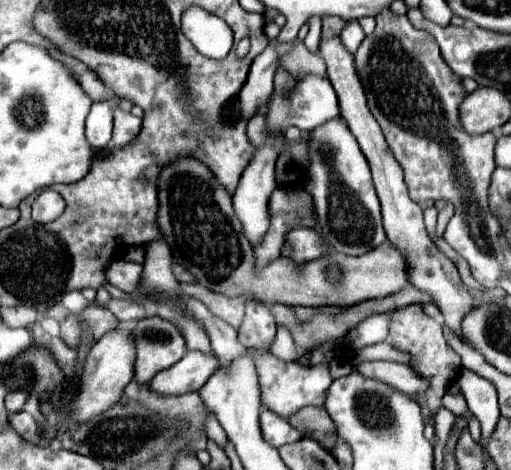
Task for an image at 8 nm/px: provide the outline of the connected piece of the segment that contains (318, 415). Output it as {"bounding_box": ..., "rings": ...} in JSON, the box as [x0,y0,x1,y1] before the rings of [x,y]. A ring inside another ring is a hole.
{"bounding_box":[290,408,336,432],"rings":[[[302,408],[298,414],[294,414],[290,418],[290,424],[300,430],[322,430],[322,432],[336,430],[334,422],[324,412],[324,408]]]}

